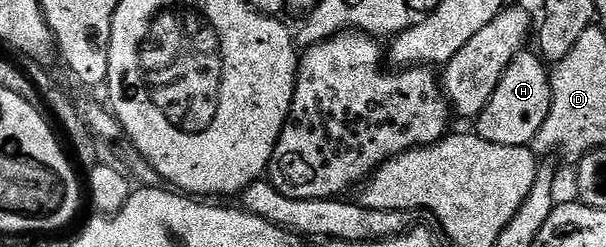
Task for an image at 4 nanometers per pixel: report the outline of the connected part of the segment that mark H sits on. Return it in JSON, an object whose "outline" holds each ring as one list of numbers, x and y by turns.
{"outline":[[523,52,515,56,509,68,500,76,486,107,476,119,476,133,492,144,530,146,549,111,550,74,547,67,537,53]]}

